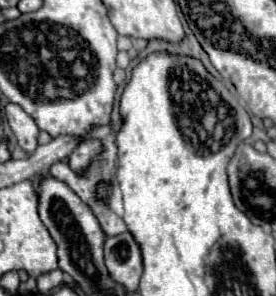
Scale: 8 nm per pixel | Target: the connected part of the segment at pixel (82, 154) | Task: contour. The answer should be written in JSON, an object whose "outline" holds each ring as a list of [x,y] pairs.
{"outline":[[[87,140],[85,144],[79,144],[79,148],[75,148],[75,152],[69,156],[69,164],[75,172],[85,170],[91,162],[91,158],[101,150],[101,142],[99,140]]]}

